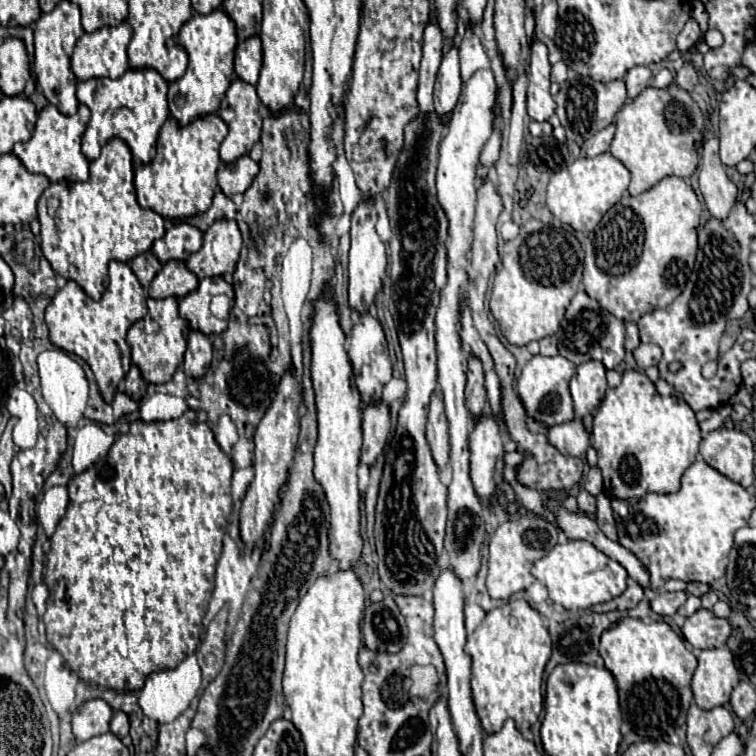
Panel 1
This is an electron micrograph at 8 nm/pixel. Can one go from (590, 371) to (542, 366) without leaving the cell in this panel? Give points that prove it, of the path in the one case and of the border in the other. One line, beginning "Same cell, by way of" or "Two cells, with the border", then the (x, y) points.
Two cells, with the border (576, 367), (575, 375), (571, 378), (569, 384), (576, 419)

